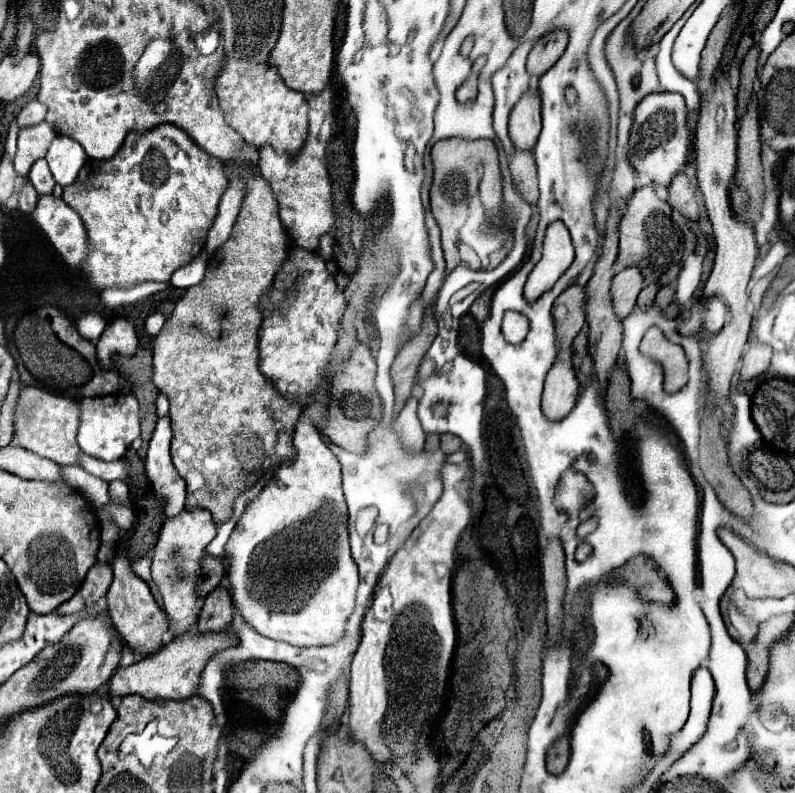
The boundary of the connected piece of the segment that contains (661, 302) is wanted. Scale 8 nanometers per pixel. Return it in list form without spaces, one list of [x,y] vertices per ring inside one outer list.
[[[665,285],[665,287],[659,289],[659,293],[657,293],[657,297],[655,297],[655,303],[657,303],[661,309],[667,309],[669,303],[673,301],[673,297],[675,297],[675,285]]]

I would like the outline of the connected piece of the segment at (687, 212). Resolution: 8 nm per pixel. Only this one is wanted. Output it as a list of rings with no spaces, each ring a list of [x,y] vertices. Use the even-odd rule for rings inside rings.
[[[677,173],[675,181],[671,181],[669,185],[669,199],[667,199],[673,211],[681,213],[691,221],[697,221],[701,217],[695,191],[697,191],[697,179],[689,177],[687,173]]]

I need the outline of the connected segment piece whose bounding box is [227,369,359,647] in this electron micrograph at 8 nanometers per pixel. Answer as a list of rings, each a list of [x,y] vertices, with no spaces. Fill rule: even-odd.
[[[331,369],[321,387],[313,393],[313,401],[305,407],[299,423],[295,425],[297,461],[283,463],[269,485],[249,503],[239,519],[229,543],[229,569],[233,605],[241,611],[243,619],[255,627],[261,635],[285,641],[297,647],[321,647],[333,645],[345,637],[347,619],[355,609],[355,595],[359,585],[359,571],[351,557],[349,531],[347,531],[347,505],[341,489],[341,465],[339,459],[327,449],[319,429],[317,417],[325,417],[329,409],[329,383],[335,369]]]

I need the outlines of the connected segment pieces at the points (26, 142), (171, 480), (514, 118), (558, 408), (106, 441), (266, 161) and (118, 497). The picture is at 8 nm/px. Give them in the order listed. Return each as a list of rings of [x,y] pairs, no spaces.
[[[47,121],[35,125],[35,127],[27,127],[19,131],[19,139],[17,139],[17,155],[15,155],[15,171],[21,177],[27,177],[31,165],[47,155],[47,149],[51,145],[51,141],[55,139],[55,129],[53,125],[49,125]]]
[[[165,415],[157,421],[145,459],[145,469],[147,479],[153,485],[155,497],[165,503],[165,515],[177,517],[185,509],[185,481],[179,477],[171,461],[169,445],[171,445],[171,421],[169,415]]]
[[[527,91],[509,115],[509,135],[517,149],[533,149],[541,131],[541,101],[537,91]]]
[[[557,359],[545,379],[543,413],[553,421],[563,419],[575,405],[579,395],[579,381],[571,363]]]
[[[117,393],[105,397],[85,397],[81,401],[81,425],[77,433],[77,441],[83,453],[103,459],[115,461],[125,455],[131,439],[139,437],[139,403],[131,393]]]
[[[331,83],[317,95],[305,95],[311,107],[309,111],[309,131],[307,139],[297,155],[277,155],[271,147],[259,147],[259,173],[269,183],[277,205],[281,223],[295,247],[315,253],[321,235],[329,233],[335,225],[333,199],[331,199],[331,179],[327,173],[325,149],[337,129],[335,119],[335,95]]]
[[[111,481],[109,483],[109,495],[111,495],[111,499],[115,499],[115,501],[127,501],[127,497],[129,497],[129,487],[127,487],[127,483],[125,481]]]

